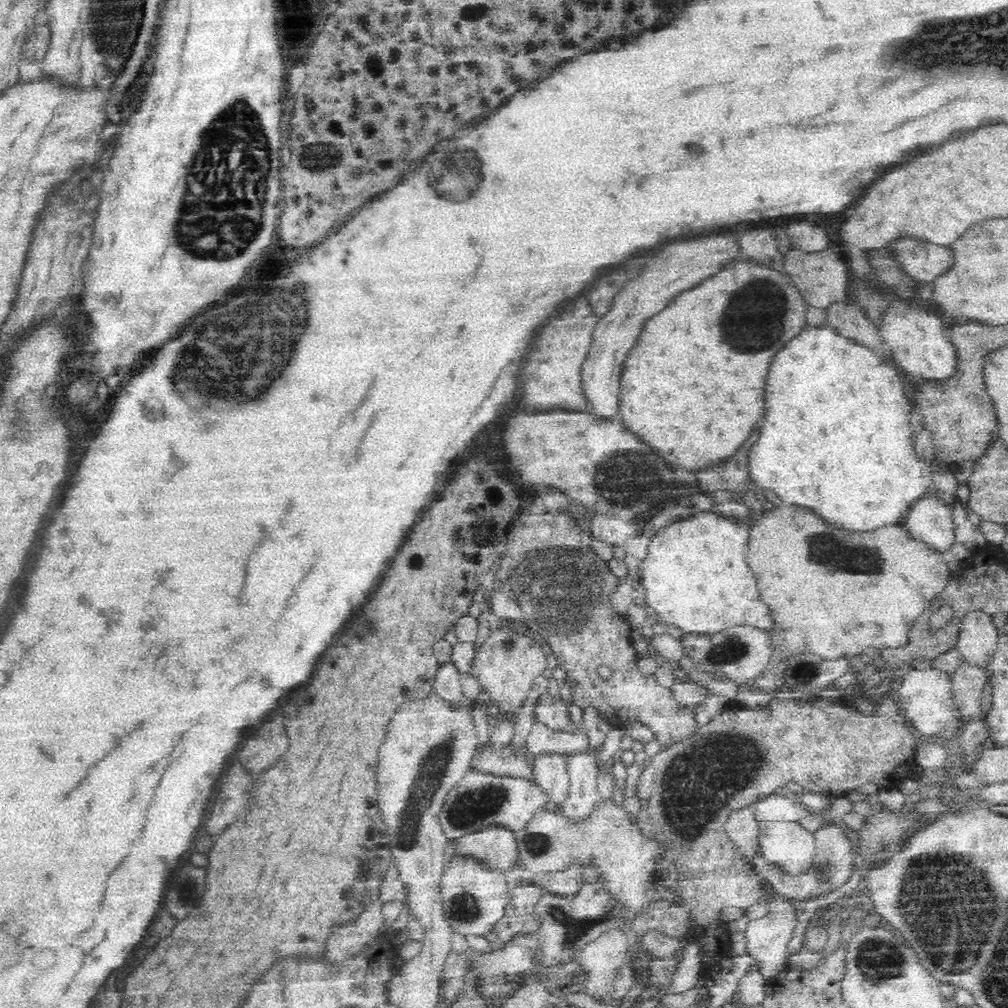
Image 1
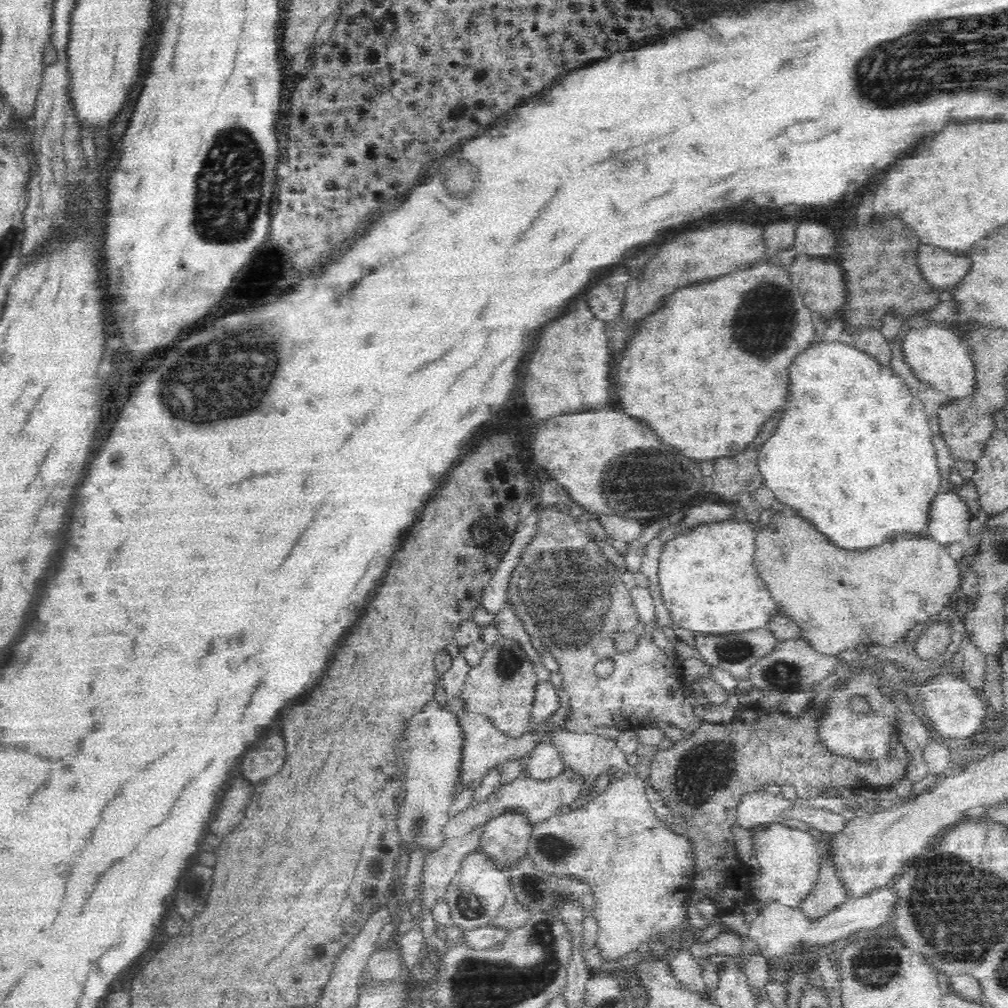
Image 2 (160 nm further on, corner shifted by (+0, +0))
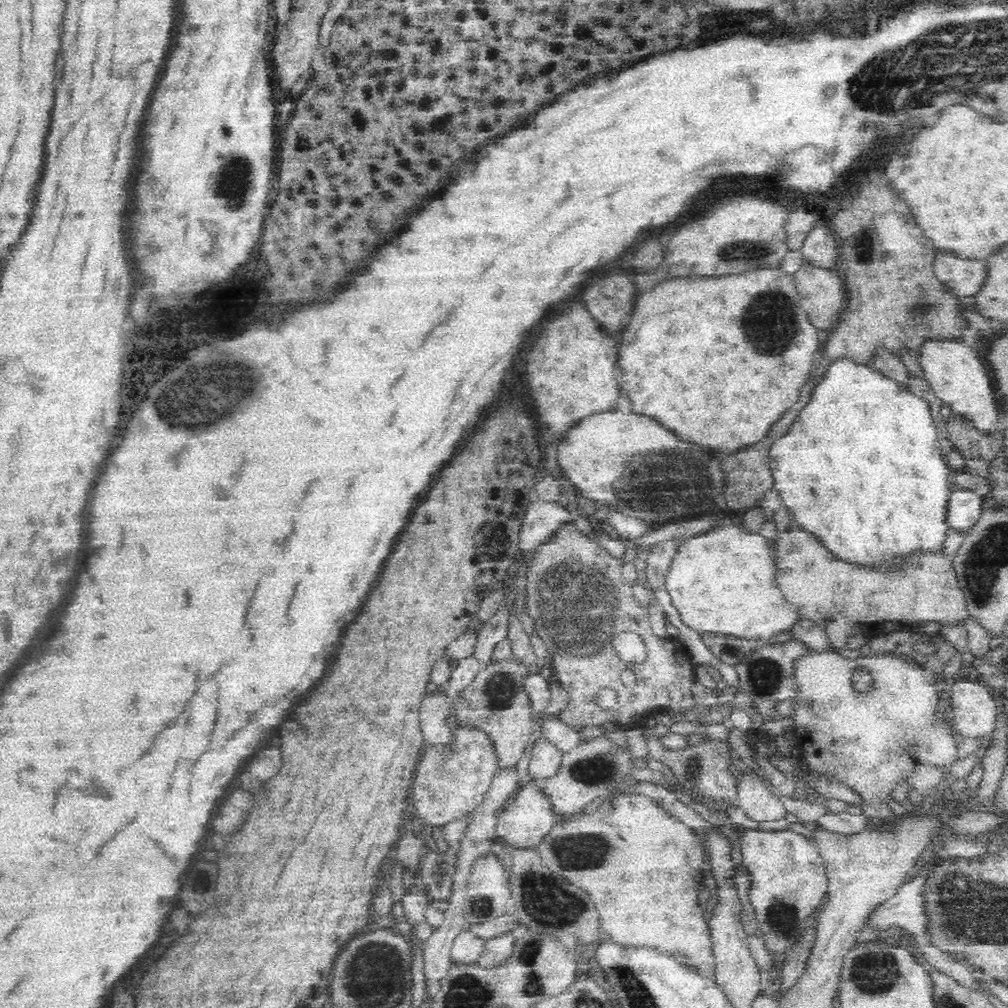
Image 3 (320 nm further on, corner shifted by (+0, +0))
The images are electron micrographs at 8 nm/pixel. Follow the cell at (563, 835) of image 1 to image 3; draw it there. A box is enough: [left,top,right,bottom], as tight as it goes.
[536,792,715,978]

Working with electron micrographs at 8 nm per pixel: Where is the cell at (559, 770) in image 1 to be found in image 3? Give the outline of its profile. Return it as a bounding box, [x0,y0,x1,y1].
[528,736,563,778]

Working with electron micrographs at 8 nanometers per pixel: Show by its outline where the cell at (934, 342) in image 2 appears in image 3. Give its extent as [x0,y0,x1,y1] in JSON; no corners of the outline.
[918,339,1003,433]

